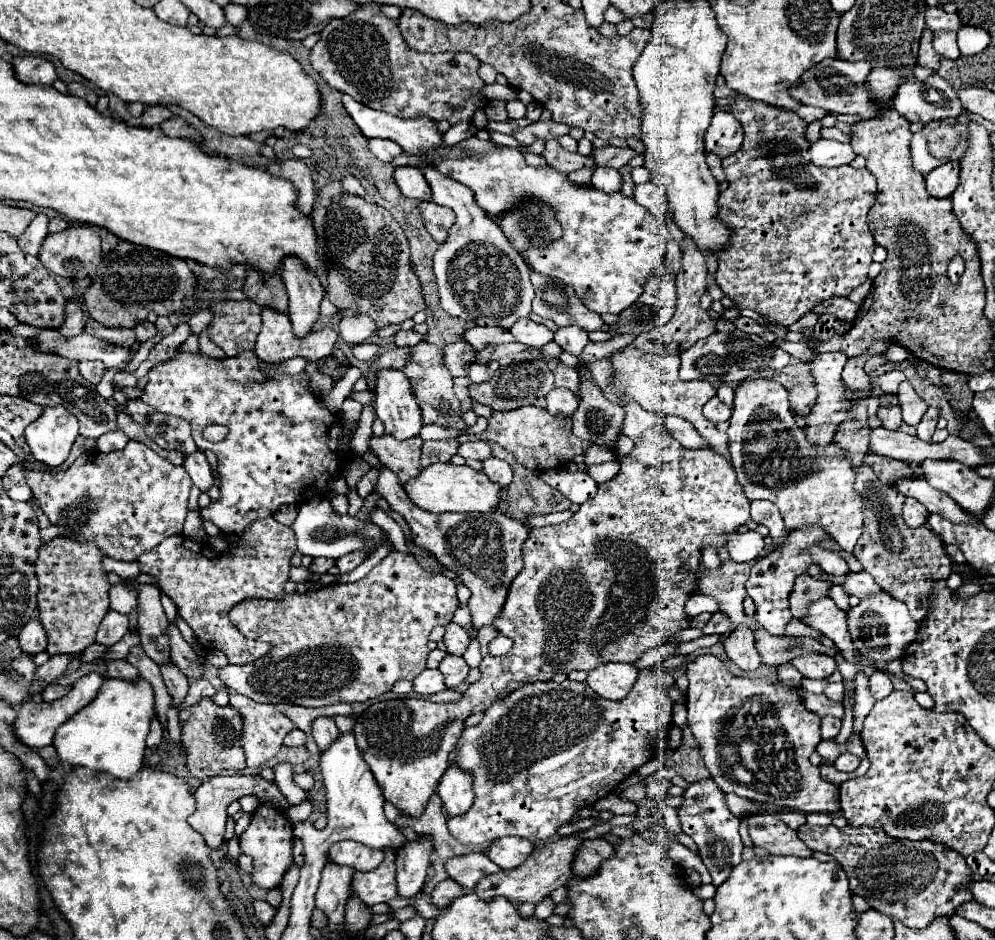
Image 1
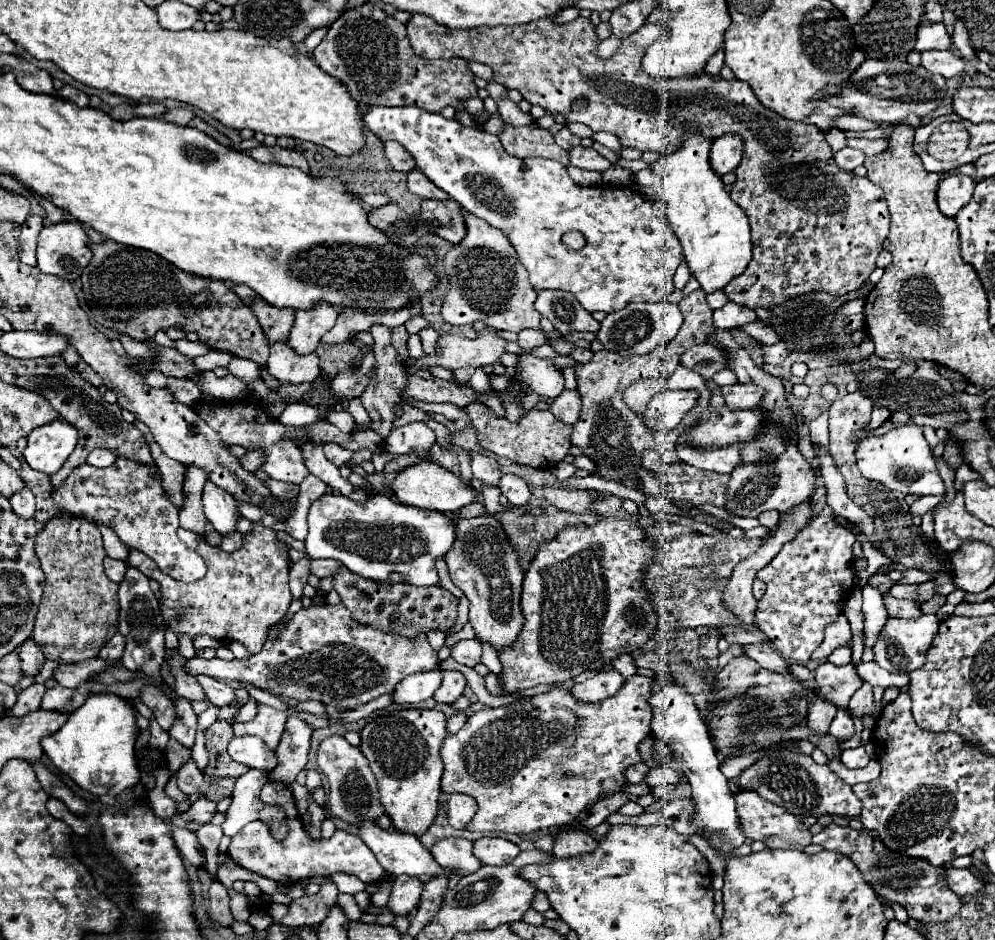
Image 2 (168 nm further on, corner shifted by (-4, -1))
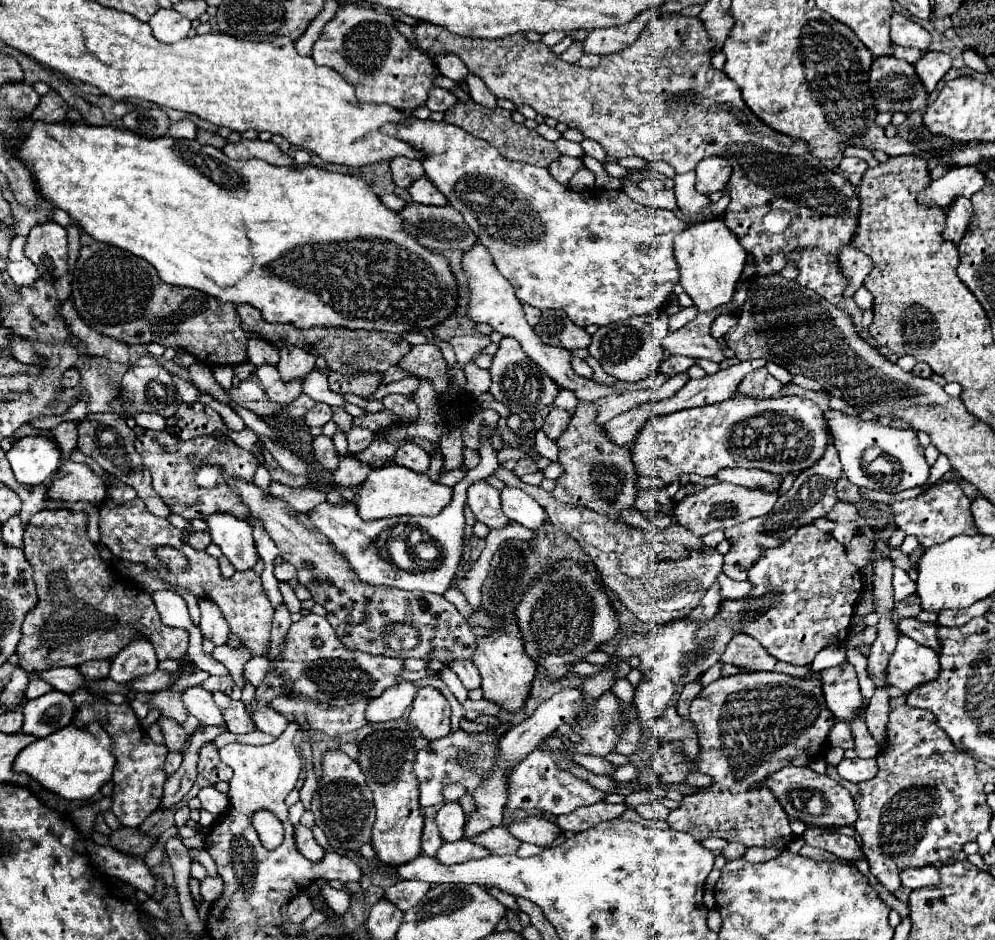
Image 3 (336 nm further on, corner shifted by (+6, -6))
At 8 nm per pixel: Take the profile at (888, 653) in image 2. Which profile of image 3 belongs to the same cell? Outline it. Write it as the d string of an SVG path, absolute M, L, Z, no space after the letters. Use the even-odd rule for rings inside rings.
M901 635L897 649L889 657L887 665L887 683L903 691L911 691L939 673L937 651L931 647L921 647L913 639Z

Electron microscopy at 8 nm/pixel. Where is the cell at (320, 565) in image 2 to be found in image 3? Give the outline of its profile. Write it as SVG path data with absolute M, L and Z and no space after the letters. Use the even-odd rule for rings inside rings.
M281 563L275 567L275 577L279 581L291 581L297 577L297 569L291 563Z

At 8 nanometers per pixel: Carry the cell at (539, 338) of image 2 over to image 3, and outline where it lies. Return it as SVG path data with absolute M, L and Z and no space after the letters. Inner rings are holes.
M503 337L503 341L499 343L499 351L493 357L493 365L489 369L493 383L489 393L495 397L495 401L501 401L509 407L511 413L537 413L545 407L549 407L553 403L553 399L557 397L557 383L553 383L553 379L549 379L521 349L521 345L517 343L517 339L513 337Z

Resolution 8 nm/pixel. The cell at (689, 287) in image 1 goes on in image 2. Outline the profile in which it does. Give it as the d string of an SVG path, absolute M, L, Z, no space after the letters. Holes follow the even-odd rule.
M699 288L689 296L685 296L679 308L685 318L679 334L667 346L659 346L657 350L647 354L647 358L619 358L617 354L601 350L593 356L591 362L575 366L579 382L577 390L581 394L583 406L581 416L571 432L571 444L579 446L583 454L595 462L597 466L595 476L601 476L611 482L623 482L625 478L639 478L637 468L641 466L643 452L655 448L655 442L651 432L643 426L641 418L629 408L623 408L623 390L637 378L669 378L679 366L679 356L685 350L709 342L715 326L711 322L713 310L705 300L703 290Z

